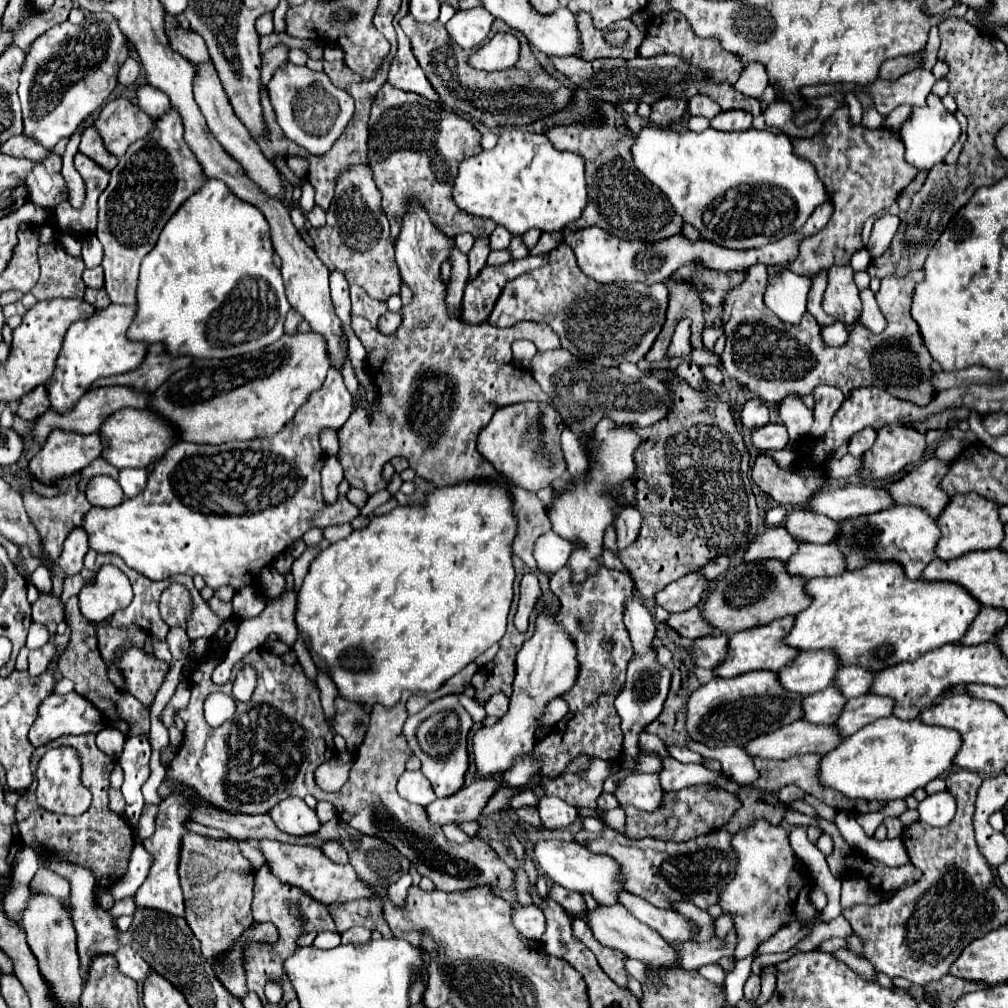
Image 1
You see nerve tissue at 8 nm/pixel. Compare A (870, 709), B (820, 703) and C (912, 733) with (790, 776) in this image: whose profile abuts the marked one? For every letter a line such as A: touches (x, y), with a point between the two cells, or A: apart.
A: apart
B: apart
C: touches (839, 790)

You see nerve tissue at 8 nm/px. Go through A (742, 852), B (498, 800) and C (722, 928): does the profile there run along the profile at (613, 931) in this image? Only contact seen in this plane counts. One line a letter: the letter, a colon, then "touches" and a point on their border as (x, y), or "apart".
A: apart
B: apart
C: apart

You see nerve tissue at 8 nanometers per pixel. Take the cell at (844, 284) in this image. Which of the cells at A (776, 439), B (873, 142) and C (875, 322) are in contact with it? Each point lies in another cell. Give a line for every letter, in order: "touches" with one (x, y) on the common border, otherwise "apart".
A: apart
B: touches (839, 265)
C: touches (861, 307)

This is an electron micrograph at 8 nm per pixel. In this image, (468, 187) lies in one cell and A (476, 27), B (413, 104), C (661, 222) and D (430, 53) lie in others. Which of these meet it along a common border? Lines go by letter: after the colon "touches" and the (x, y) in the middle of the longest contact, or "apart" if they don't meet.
A: apart
B: touches (457, 204)
C: touches (584, 175)
D: touches (511, 127)

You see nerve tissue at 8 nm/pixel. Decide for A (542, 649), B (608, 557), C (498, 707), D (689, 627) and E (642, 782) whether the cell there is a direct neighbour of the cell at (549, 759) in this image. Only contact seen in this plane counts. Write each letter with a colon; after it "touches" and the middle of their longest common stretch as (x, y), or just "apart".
A: touches (575, 654)
B: touches (615, 569)
C: apart
D: apart
E: apart

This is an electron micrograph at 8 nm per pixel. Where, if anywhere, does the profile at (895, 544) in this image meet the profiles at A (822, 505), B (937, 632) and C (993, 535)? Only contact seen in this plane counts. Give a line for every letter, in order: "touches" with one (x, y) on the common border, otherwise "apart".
A: touches (867, 514)
B: touches (885, 561)
C: touches (938, 537)

